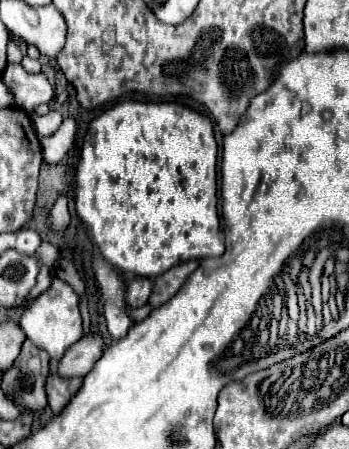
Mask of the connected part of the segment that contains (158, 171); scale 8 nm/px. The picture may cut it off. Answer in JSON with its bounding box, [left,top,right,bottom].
[75,101,225,277]

